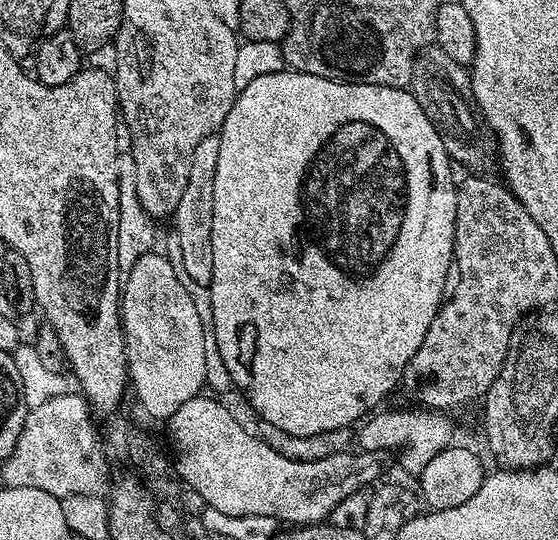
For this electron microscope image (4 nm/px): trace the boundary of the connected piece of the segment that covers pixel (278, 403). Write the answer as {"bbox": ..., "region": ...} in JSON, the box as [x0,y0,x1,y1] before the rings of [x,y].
{"bbox":[210,69,457,437],"region":[[[290,69],[257,77],[255,81],[238,88],[233,105],[229,109],[229,117],[225,117],[223,127],[217,134],[219,137],[219,152],[217,153],[217,173],[213,177],[213,229],[211,230],[213,233],[213,277],[211,278],[210,290],[217,349],[220,350],[225,369],[231,375],[231,382],[251,402],[255,412],[261,417],[265,417],[265,421],[278,425],[280,429],[285,429],[285,433],[293,433],[297,437],[309,437],[313,433],[325,433],[329,429],[341,429],[358,424],[360,420],[370,416],[380,406],[378,403],[394,387],[400,386],[403,371],[409,365],[413,353],[417,353],[417,349],[421,349],[421,341],[425,341],[425,333],[429,333],[429,325],[433,325],[433,317],[445,302],[445,292],[449,287],[449,276],[452,274],[455,258],[457,178],[455,179],[454,173],[451,172],[453,160],[448,155],[433,121],[429,121],[429,117],[425,117],[425,109],[421,109],[421,105],[415,100],[410,90],[401,87],[386,87],[376,83],[349,83],[337,79],[313,77],[309,73]]]}

